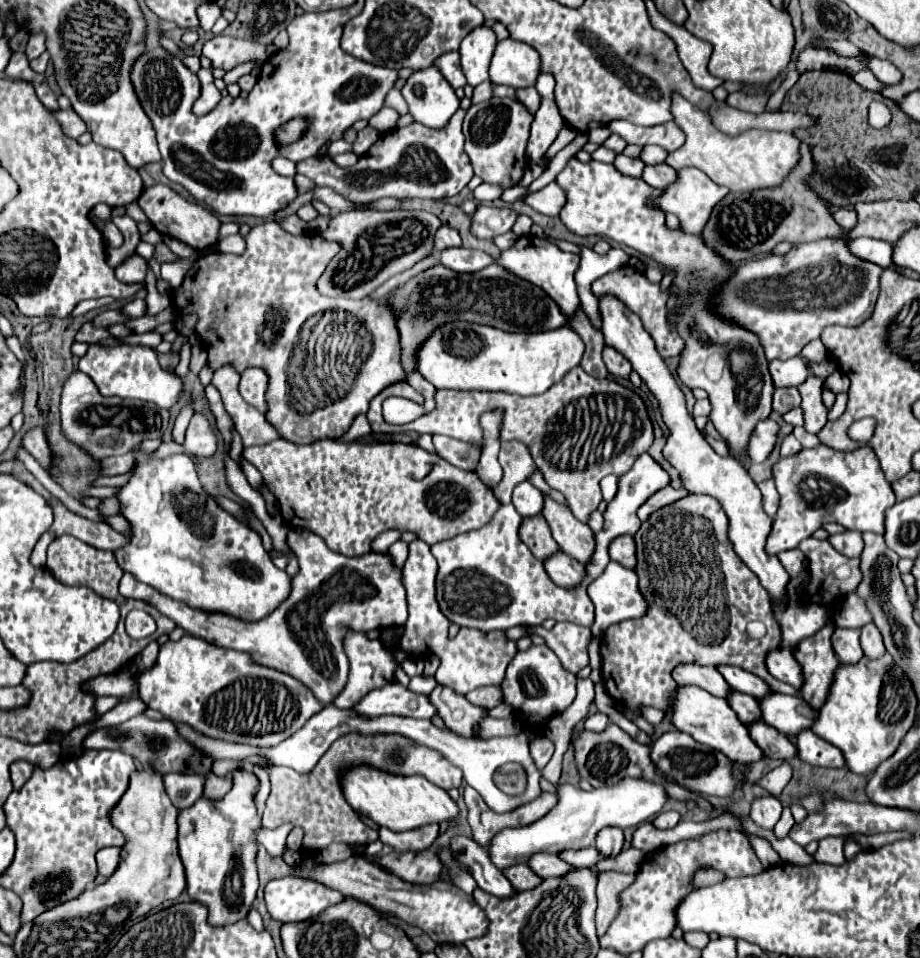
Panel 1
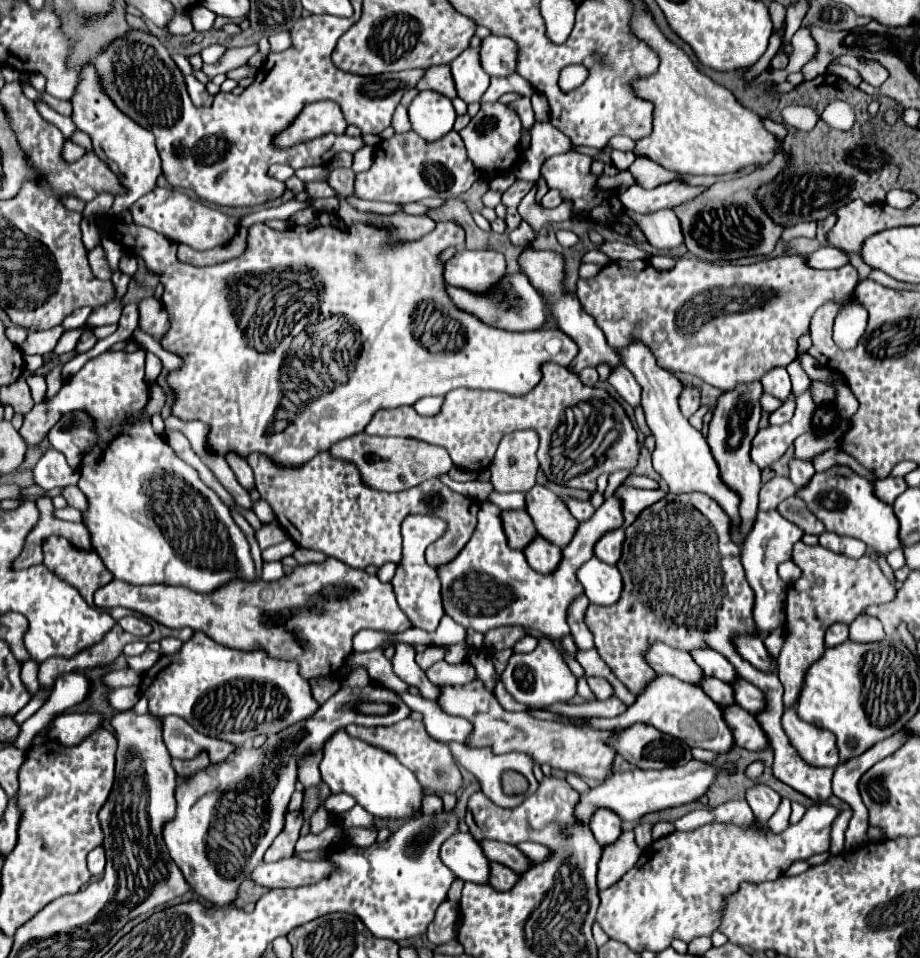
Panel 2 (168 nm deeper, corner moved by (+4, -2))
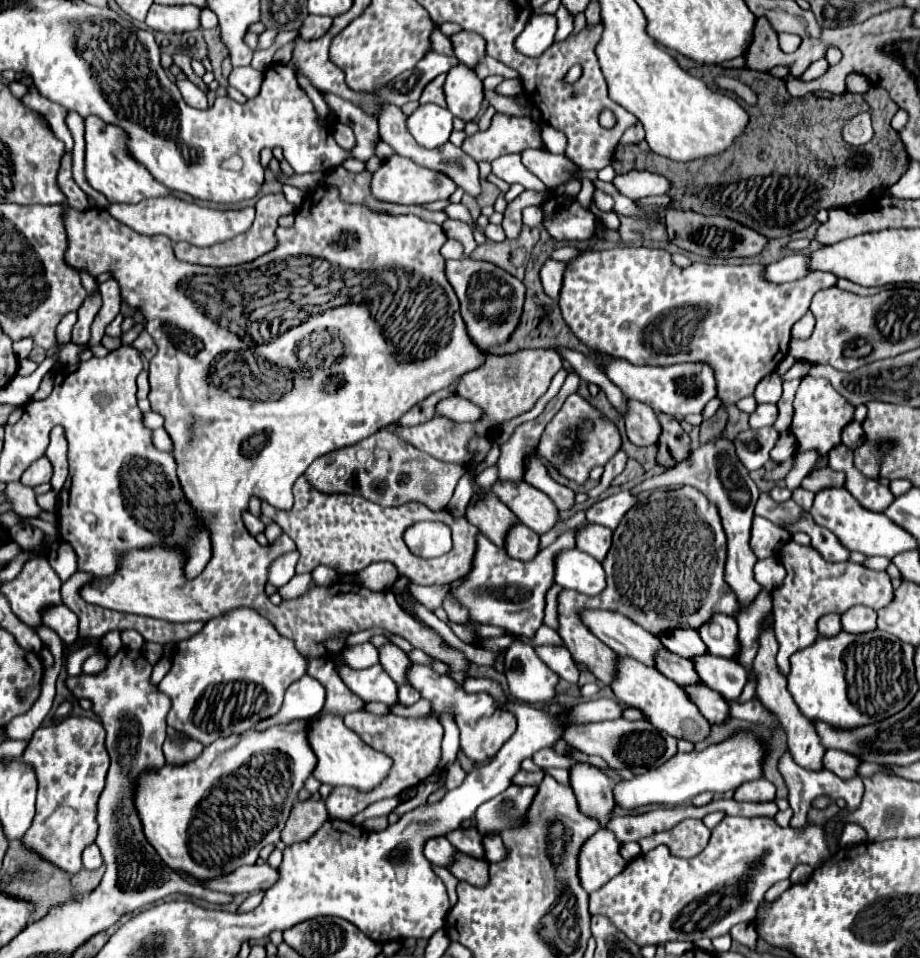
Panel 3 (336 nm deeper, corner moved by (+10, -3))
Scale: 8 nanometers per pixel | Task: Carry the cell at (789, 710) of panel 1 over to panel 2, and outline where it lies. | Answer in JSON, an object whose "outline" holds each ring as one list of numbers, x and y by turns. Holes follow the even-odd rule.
{"outline":[[738,679,734,687,736,687,736,703,742,709,746,709,748,713,754,713,754,715,758,715,766,709,766,697,756,685,752,685,744,679]]}

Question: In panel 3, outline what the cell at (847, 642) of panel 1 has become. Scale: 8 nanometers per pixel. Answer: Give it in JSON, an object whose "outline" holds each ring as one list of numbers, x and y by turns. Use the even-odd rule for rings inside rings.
{"outline":[[824,614,818,620,818,632,822,636,836,636,840,632,840,616,838,614]]}

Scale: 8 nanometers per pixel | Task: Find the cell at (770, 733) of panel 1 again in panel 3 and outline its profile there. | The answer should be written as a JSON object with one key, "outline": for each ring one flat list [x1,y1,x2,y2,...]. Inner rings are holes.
{"outline":[[698,682,694,686,684,686,684,690,708,722,714,724,714,722,724,722,728,718,728,702,706,684]]}

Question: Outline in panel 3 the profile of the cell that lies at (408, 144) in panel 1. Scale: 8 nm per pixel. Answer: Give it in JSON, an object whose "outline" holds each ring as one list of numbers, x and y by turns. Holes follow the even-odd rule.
{"outline":[[398,154,386,160,372,176,372,194,378,200,394,202,394,204,428,204,434,200,446,200,454,194,454,190,456,190,456,184,444,174,426,170,414,164,410,158,404,158]]}

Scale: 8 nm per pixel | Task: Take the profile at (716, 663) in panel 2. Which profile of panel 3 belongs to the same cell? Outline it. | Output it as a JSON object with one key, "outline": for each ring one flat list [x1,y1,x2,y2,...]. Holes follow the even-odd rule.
{"outline":[[672,628,666,634,658,634,660,642,674,654,682,658,694,658,694,654,706,654,704,642,692,628]]}

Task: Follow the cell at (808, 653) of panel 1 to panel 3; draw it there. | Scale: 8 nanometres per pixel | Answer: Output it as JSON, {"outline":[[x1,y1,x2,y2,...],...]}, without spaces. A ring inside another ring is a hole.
{"outline":[[788,540,780,548,780,560,786,568,786,578,782,586,772,592,772,614,776,640,780,644,776,658,782,674,790,672,790,656,796,650,802,650,816,642,816,622,822,614,842,614,854,604,864,604,880,610,892,598,892,584,886,572,866,570,862,564,852,562,826,562,812,546,800,546,794,540]]}

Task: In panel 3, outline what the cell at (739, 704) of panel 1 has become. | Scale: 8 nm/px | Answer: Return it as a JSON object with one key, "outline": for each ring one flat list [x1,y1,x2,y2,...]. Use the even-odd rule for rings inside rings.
{"outline":[[658,650,654,654,654,662,656,662,656,670,662,672,666,678,674,680,678,686,692,686,698,684,700,678,694,670,694,664,686,658,678,658,676,654,672,654,670,650]]}

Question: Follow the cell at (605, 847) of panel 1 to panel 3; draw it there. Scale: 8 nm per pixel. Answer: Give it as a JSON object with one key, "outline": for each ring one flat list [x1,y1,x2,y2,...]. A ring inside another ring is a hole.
{"outline":[[578,762,570,768,570,786,578,798,580,810,598,818,600,826,610,820,614,810,612,780,588,762]]}

